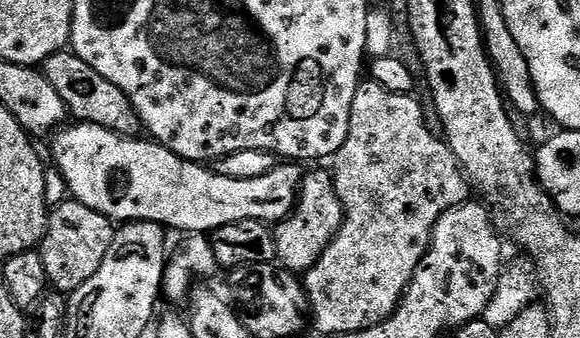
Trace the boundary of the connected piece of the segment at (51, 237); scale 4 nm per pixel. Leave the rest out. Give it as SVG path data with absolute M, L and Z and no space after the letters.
M67 198L64 204L50 209L47 233L43 236L41 255L50 287L62 294L70 294L85 284L100 269L105 254L112 245L116 225L97 210L89 210L81 201Z

